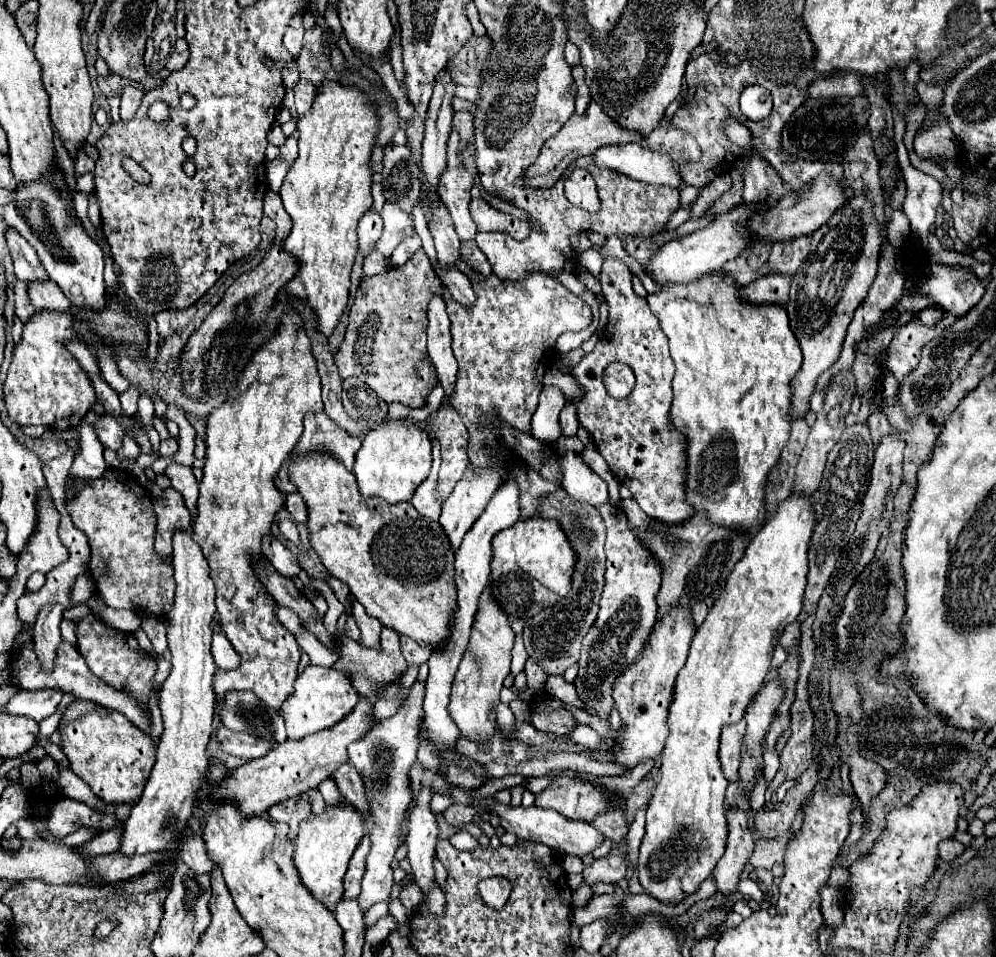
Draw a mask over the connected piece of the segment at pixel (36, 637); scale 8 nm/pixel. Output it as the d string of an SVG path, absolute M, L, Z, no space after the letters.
M45 605L39 615L37 623L33 627L33 651L41 663L41 667L51 673L55 667L57 649L61 645L61 625L63 619L63 607L61 605Z

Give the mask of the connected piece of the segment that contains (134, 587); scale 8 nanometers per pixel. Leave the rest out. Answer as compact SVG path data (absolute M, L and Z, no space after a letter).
M107 469L99 479L85 479L77 487L77 477L69 475L65 481L65 507L79 531L83 531L91 545L89 573L97 583L101 599L115 609L135 609L141 615L167 617L173 607L173 567L163 565L155 557L153 541L157 531L157 517L151 493L141 487L137 477L123 469Z

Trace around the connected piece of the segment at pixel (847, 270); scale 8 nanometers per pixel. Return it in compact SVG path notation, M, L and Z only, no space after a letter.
M859 195L849 201L843 213L835 213L821 229L811 235L807 261L791 279L791 295L785 305L791 331L801 343L803 365L793 379L791 415L801 417L809 411L809 395L823 371L827 371L841 353L847 327L859 307L859 297L865 297L875 275L879 257L879 225L871 215L871 201Z

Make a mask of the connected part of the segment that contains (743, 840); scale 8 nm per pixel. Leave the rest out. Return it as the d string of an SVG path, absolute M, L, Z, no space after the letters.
M727 809L727 823L729 823L727 847L713 871L717 893L721 893L725 901L729 901L731 895L737 891L737 883L741 881L739 875L749 863L749 857L753 855L753 847L755 847L745 811Z

